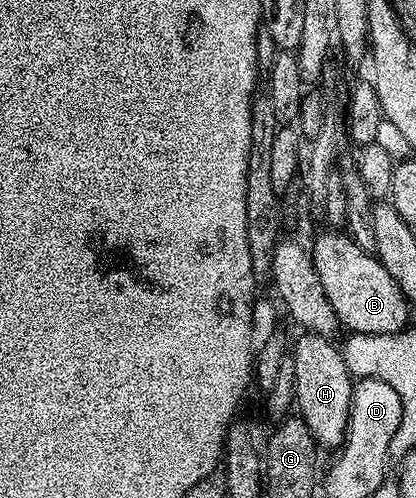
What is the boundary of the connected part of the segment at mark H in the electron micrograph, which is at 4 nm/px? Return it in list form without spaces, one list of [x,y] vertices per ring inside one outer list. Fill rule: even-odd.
[[[304,332],[297,338],[296,344],[290,348],[290,366],[294,370],[296,379],[296,394],[294,408],[301,420],[306,422],[312,437],[316,439],[317,445],[333,450],[339,449],[344,443],[347,434],[348,415],[351,413],[352,389],[354,377],[348,371],[344,361],[344,353],[339,347],[332,345],[333,341],[326,336],[320,336],[317,332]]]

